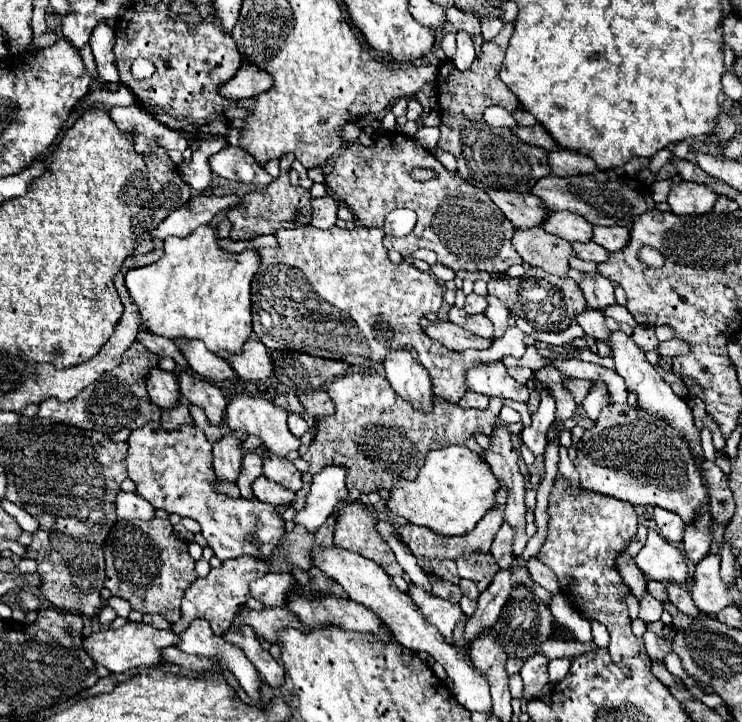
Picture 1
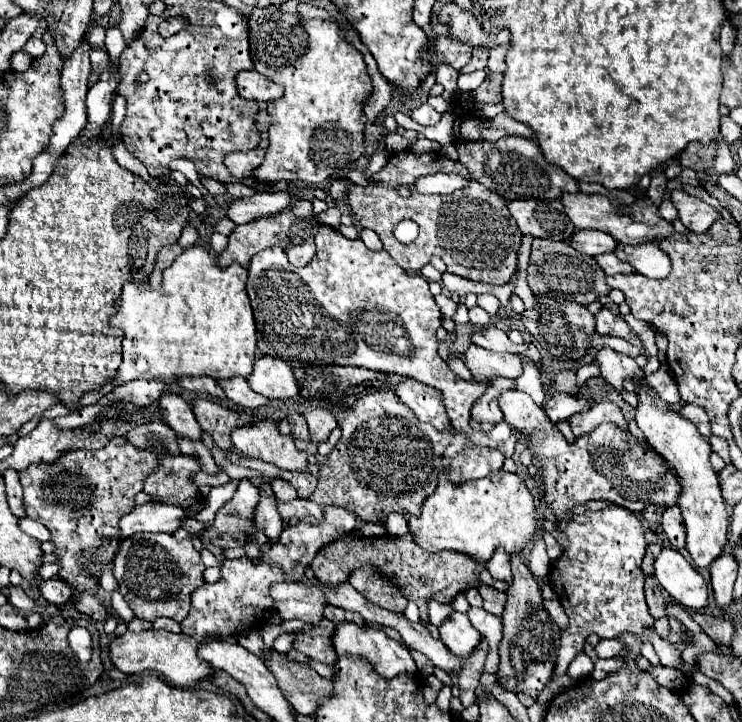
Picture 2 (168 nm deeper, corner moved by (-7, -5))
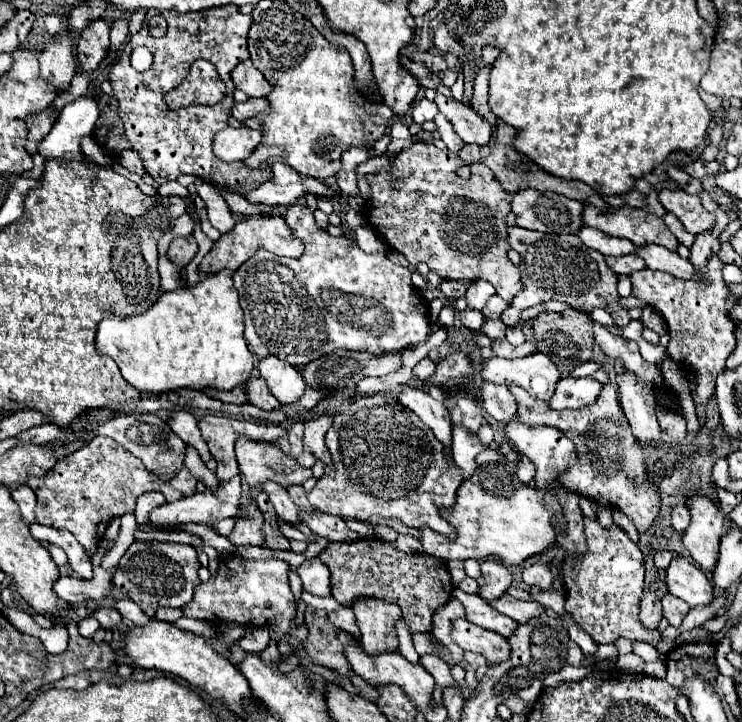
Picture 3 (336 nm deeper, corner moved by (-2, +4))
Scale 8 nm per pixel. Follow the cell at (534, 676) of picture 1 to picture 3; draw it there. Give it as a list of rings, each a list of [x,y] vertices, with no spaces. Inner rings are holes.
[[[583,518],[585,522],[585,538],[587,538],[587,552],[571,554],[571,560],[563,562],[563,580],[565,580],[565,610],[569,616],[587,632],[597,644],[613,644],[615,638],[623,636],[629,640],[641,640],[657,646],[663,638],[659,630],[649,630],[639,620],[639,600],[643,594],[643,552],[639,544],[635,544],[627,532],[619,526],[603,528],[595,518]]]

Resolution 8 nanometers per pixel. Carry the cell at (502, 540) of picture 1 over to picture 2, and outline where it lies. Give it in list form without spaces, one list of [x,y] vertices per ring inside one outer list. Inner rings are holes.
[[[496,549],[496,553],[492,555],[492,559],[486,563],[486,569],[490,571],[490,575],[496,581],[512,581],[512,573],[510,573],[510,555],[504,553],[504,549]]]

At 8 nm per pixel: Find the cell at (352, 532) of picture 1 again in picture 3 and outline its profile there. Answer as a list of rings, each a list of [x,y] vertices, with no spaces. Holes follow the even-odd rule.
[[[357,598],[353,602],[357,626],[361,630],[361,644],[365,652],[381,654],[393,652],[399,646],[395,620],[401,618],[401,608],[395,602],[379,598]]]

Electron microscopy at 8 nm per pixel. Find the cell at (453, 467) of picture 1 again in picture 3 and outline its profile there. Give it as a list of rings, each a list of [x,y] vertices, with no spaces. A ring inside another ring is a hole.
[[[495,462],[495,464],[485,466],[485,472],[481,468],[475,470],[473,476],[467,478],[459,486],[455,504],[451,508],[443,508],[441,516],[457,530],[455,538],[445,538],[443,534],[429,530],[427,526],[419,528],[423,552],[445,558],[445,560],[467,560],[467,558],[485,560],[489,556],[495,556],[503,564],[515,566],[515,564],[521,564],[523,560],[527,560],[529,556],[543,552],[547,546],[551,546],[555,542],[555,528],[551,524],[553,512],[557,512],[557,500],[553,500],[553,496],[547,498],[547,496],[541,496],[541,492],[537,492],[535,488],[527,488],[527,484],[515,476],[513,464]]]

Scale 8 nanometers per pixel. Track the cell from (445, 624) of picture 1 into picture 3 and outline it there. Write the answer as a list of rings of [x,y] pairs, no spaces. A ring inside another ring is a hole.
[[[455,618],[451,624],[451,638],[463,650],[479,652],[487,656],[487,664],[503,662],[509,658],[509,644],[503,636],[491,630],[483,630],[465,618]]]

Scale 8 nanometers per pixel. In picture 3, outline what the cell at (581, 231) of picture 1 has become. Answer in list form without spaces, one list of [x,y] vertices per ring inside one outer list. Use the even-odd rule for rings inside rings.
[[[583,226],[577,236],[581,238],[583,244],[587,244],[593,250],[599,250],[605,256],[625,256],[635,250],[635,244],[631,244],[629,240],[613,238],[605,232],[601,232],[597,228],[589,228],[589,226]]]

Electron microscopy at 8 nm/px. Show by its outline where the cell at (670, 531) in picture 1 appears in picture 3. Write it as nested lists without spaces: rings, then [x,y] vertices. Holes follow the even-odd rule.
[[[675,506],[671,512],[671,526],[675,532],[685,532],[689,526],[689,510],[685,506]]]

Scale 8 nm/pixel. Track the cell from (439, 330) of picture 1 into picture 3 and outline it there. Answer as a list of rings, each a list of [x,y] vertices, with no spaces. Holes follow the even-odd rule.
[[[541,352],[511,360],[491,356],[489,360],[481,362],[479,376],[487,382],[497,382],[497,384],[515,382],[523,386],[531,396],[543,402],[549,400],[557,380],[561,378],[559,368],[549,360],[549,356]]]

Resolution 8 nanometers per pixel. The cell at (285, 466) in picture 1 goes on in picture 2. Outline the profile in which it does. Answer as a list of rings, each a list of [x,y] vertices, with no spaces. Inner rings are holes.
[[[274,479],[274,481],[270,483],[270,487],[272,487],[272,491],[274,491],[274,497],[276,497],[278,501],[292,501],[292,499],[296,497],[296,491],[294,491],[294,487],[292,487],[290,483],[282,481],[282,479]]]

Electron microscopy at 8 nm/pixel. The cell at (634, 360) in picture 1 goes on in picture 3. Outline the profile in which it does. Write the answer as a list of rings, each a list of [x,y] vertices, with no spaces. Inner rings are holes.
[[[707,494],[687,496],[685,506],[691,512],[691,524],[683,534],[683,544],[703,570],[713,570],[719,552],[719,538],[723,536],[725,516],[721,514],[719,504]]]

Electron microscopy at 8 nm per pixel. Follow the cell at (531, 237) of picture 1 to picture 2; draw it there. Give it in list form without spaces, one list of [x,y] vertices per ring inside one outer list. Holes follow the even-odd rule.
[[[534,239],[532,253],[528,263],[528,285],[534,295],[546,295],[554,301],[574,301],[580,305],[590,305],[602,295],[610,293],[606,285],[606,273],[596,263],[594,257],[578,253],[566,241],[552,241],[552,239]]]

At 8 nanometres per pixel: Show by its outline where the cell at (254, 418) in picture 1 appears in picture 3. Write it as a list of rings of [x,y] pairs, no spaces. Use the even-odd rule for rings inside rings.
[[[239,436],[235,452],[239,470],[251,488],[265,480],[275,480],[287,488],[291,484],[303,484],[313,476],[311,468],[303,468],[273,442],[257,442],[249,436]]]

